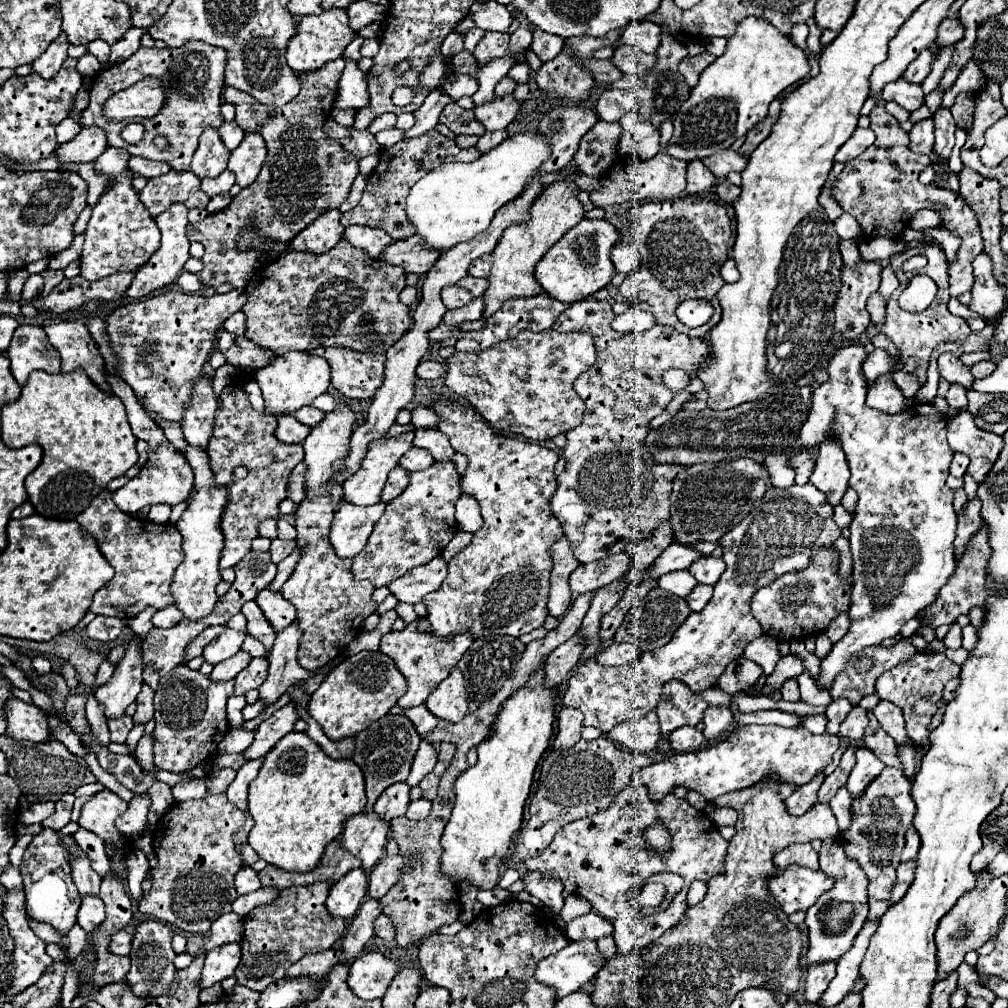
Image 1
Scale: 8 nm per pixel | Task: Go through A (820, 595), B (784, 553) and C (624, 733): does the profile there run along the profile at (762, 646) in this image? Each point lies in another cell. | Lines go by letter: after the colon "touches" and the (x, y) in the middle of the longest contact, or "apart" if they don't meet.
A: touches (771, 636)
B: touches (749, 642)
C: apart

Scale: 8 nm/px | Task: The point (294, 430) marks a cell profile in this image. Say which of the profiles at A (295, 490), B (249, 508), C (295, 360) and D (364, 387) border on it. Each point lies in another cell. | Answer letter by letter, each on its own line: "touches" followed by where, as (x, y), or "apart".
A: apart
B: touches (282, 441)
C: touches (285, 414)
D: apart

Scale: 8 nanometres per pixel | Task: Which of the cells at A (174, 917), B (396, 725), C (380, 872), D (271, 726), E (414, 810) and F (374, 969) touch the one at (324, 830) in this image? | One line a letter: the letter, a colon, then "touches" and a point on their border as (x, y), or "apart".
A: touches (253, 824)
B: touches (364, 781)
C: apart
D: touches (278, 741)
E: apart
F: apart

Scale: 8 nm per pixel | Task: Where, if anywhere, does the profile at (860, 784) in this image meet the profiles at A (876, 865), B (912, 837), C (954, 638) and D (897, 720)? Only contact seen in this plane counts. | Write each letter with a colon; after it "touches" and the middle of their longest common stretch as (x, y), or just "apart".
A: touches (869, 784)
B: apart
C: apart
D: apart

